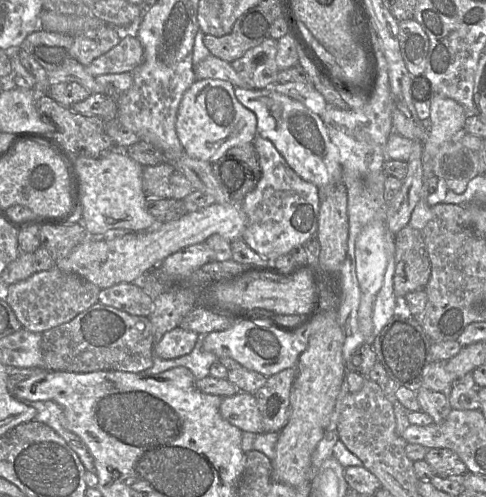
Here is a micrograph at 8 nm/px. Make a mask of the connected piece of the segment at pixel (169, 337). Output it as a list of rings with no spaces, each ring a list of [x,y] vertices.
[[[176,327],[166,332],[154,346],[154,354],[162,359],[174,359],[189,354],[198,340],[197,333]]]

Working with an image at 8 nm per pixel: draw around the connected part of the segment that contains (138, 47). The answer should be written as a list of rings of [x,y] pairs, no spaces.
[[[133,28],[122,29],[120,43],[85,66],[86,71],[96,77],[102,74],[132,72],[144,58],[144,49]]]

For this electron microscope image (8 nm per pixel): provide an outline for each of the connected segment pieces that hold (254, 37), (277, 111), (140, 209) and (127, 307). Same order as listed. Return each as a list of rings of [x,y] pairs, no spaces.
[[[257,5],[235,21],[230,33],[221,37],[205,34],[205,46],[212,55],[232,63],[270,37],[274,20],[270,8]]]
[[[235,87],[237,99],[257,117],[257,134],[270,140],[288,165],[303,180],[318,188],[335,187],[342,182],[338,148],[331,141],[320,115],[301,102],[271,89]]]
[[[111,149],[97,158],[76,157],[83,211],[81,220],[89,234],[103,235],[110,230],[140,232],[157,225],[146,209],[143,168],[125,153],[125,149]]]
[[[120,283],[101,289],[99,302],[130,315],[149,317],[153,311],[153,298],[136,283]]]

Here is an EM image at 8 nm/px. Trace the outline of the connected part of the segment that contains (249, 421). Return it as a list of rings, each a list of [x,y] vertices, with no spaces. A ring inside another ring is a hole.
[[[238,392],[222,397],[220,414],[223,419],[243,432],[264,433],[262,417],[254,394]]]

